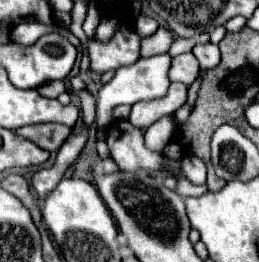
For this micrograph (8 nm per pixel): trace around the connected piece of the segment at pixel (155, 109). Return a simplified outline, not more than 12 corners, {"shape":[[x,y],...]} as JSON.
{"shape":[[172,83],[168,93],[132,105],[130,123],[148,129],[186,101],[186,85]]}

